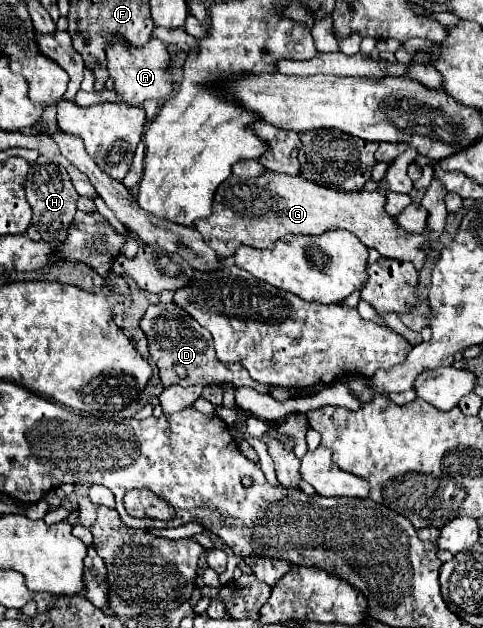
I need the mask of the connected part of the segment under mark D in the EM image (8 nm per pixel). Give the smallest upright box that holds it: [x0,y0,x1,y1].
[141,301,269,393]

